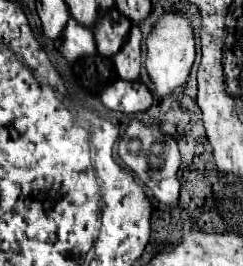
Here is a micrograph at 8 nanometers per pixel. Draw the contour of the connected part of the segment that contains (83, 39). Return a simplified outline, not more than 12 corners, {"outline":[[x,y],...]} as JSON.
{"outline":[[69,18],[59,50],[69,62],[97,54],[93,30]]}

